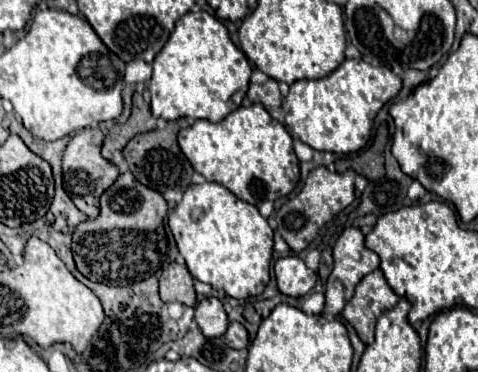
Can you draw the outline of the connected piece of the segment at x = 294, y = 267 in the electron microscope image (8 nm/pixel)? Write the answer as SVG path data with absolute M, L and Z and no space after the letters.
M298 256L278 258L274 262L274 274L278 290L292 298L306 296L316 284L316 274Z

